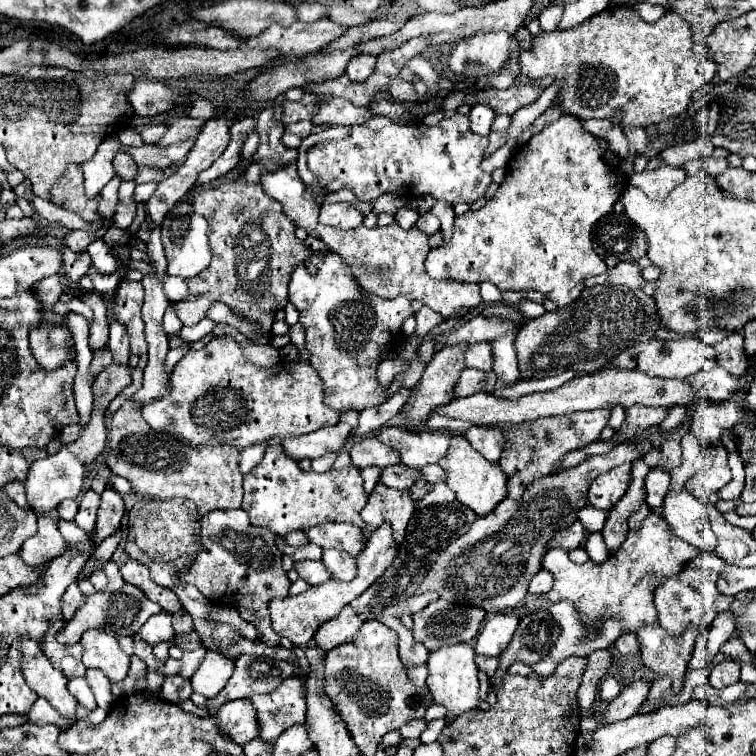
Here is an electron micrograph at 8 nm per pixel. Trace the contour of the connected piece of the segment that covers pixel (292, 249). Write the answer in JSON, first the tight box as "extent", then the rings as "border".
{"extent":[185,163,311,333],"border":[[[251,163],[237,181],[201,191],[195,197],[193,211],[209,223],[207,237],[213,259],[201,275],[185,279],[185,283],[191,295],[221,301],[243,319],[257,321],[263,333],[269,333],[275,313],[287,305],[287,285],[293,269],[309,259],[311,249],[295,237],[295,225],[283,213],[281,203],[265,195],[259,171],[261,167]]]}

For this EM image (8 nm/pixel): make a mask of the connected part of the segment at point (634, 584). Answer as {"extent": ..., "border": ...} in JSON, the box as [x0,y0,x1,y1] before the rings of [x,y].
{"extent":[543,513,699,635],"border":[[[651,513],[641,529],[629,531],[625,543],[611,553],[605,563],[593,563],[589,559],[583,565],[575,565],[567,551],[551,549],[543,557],[543,567],[555,577],[555,585],[547,593],[547,599],[551,603],[571,601],[577,611],[581,611],[581,623],[585,623],[585,627],[597,627],[605,615],[621,615],[621,635],[633,633],[637,627],[659,623],[653,607],[653,587],[669,575],[679,575],[697,553],[699,549],[679,539],[661,515]]]}

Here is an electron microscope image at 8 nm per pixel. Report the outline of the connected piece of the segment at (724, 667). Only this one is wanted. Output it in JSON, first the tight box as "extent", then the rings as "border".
{"extent":[711,663,739,689],"border":[[[719,663],[711,671],[711,685],[715,689],[723,689],[737,681],[739,681],[739,665],[737,663]]]}

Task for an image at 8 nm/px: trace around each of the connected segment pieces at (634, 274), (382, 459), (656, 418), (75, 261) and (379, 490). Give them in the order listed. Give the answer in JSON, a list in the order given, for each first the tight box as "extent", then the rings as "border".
[{"extent":[585,261,645,289],"border":[[[621,261],[617,267],[609,269],[607,273],[585,279],[585,287],[605,285],[605,283],[611,283],[611,285],[627,285],[627,287],[639,289],[639,287],[645,285],[645,279],[641,277],[639,265],[637,263],[631,263],[631,261]]]},{"extent":[349,437,401,469],"border":[[[367,437],[367,439],[357,441],[349,449],[349,455],[351,455],[351,461],[357,469],[363,469],[363,467],[369,467],[369,465],[377,465],[377,467],[383,469],[383,467],[401,463],[399,453],[393,451],[391,447],[383,445],[375,437]]]},{"extent":[603,405,667,443],"border":[[[645,405],[629,407],[625,413],[627,413],[627,419],[621,425],[621,429],[615,431],[613,439],[603,441],[603,443],[617,443],[617,441],[631,439],[633,435],[641,435],[645,429],[659,425],[667,417],[665,407],[645,407]]]},{"extent":[61,247,91,283],"border":[[[63,247],[61,253],[63,253],[63,271],[65,271],[65,275],[67,275],[73,283],[77,283],[77,281],[87,273],[87,269],[89,269],[89,265],[91,265],[89,253],[87,253],[87,251],[85,251],[85,253],[73,253],[73,251],[67,249],[67,247]]]},{"extent":[361,483,415,543],"border":[[[377,483],[369,495],[367,505],[361,511],[361,517],[365,521],[365,527],[361,531],[365,537],[369,537],[379,525],[391,523],[393,537],[397,543],[401,543],[409,517],[413,515],[413,509],[415,509],[415,503],[409,491],[381,487]]]}]

